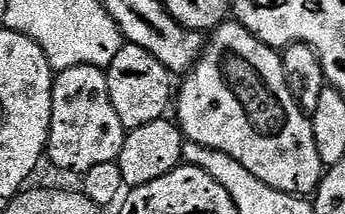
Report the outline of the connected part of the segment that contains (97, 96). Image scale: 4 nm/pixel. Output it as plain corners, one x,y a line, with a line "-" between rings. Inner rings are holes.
91,65
68,67
55,76
52,87
52,119
46,144
48,161
56,167
84,174
100,163
117,161
127,129
112,107
105,69

